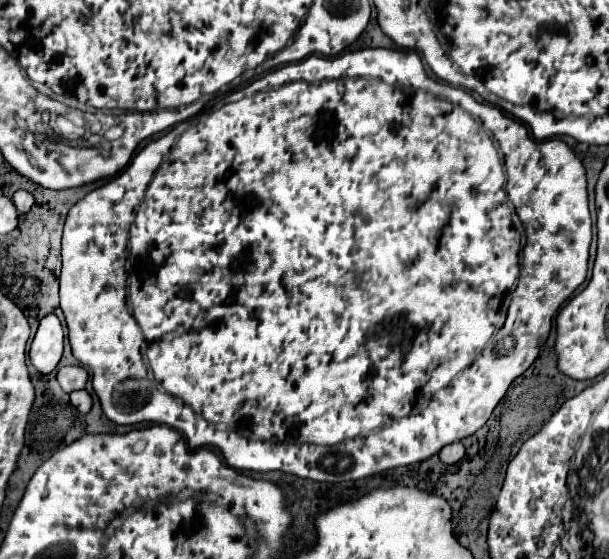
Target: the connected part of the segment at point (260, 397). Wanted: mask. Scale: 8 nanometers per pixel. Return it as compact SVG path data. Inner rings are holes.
M379 47L379 49L351 51L351 53L345 53L339 57L331 57L331 59L311 55L299 63L287 64L285 67L269 71L245 88L231 92L225 96L221 103L227 103L227 105L220 107L220 103L216 104L209 117L201 115L201 117L195 117L195 119L181 123L181 125L187 125L185 131L179 125L173 131L169 131L167 135L147 143L133 157L133 161L129 163L129 167L125 171L121 171L117 177L113 177L103 187L91 191L83 199L79 199L67 215L65 231L63 231L63 245L61 245L63 269L59 275L61 309L63 309L65 319L67 319L67 329L69 329L67 337L69 337L71 351L73 351L75 359L79 361L81 367L93 369L93 389L101 401L103 413L117 425L135 425L135 423L143 423L143 421L157 423L157 425L169 425L171 429L175 429L183 435L183 439L187 441L187 445L191 449L213 447L213 445L219 447L223 451L227 463L233 469L247 469L247 471L261 471L261 473L285 471L285 473L291 473L291 475L297 475L303 479L327 481L327 483L355 481L355 479L363 479L363 477L387 471L387 469L421 463L421 461L429 459L431 455L439 453L445 445L473 435L491 417L493 409L507 393L507 387L519 375L523 375L533 365L533 361L539 357L539 351L551 333L551 325L553 325L553 319L555 319L561 303L585 281L589 245L591 245L591 213L589 213L589 193L587 193L585 167L577 159L577 155L561 139L535 141L527 135L527 129L523 127L523 123L517 123L515 119L503 115L497 107L477 103L467 91L429 79L423 71L421 57L417 55L416 51L397 51L397 49L381 49ZM513 213L517 215L517 221L521 225L517 225L513 221ZM521 235L525 237L525 243L523 243ZM127 259L129 259L129 267L131 267L129 271L125 269Z

